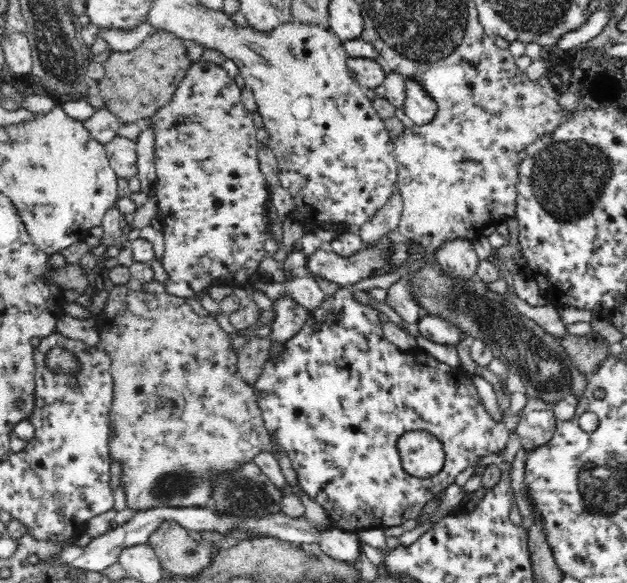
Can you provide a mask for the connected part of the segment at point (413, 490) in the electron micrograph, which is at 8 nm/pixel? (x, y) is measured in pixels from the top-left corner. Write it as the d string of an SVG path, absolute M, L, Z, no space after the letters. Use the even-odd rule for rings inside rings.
M340 286L338 290L330 295L324 295L320 305L309 311L308 319L300 327L300 331L291 339L284 342L280 348L281 352L272 355L266 361L262 374L257 383L252 387L261 408L261 417L266 426L267 432L274 437L277 445L286 452L290 458L291 465L298 474L298 488L308 493L316 503L320 503L326 515L331 519L333 527L341 530L359 531L368 528L382 530L386 527L402 525L408 519L414 519L421 513L423 507L432 500L440 490L446 490L449 485L455 484L456 476L470 465L480 461L484 455L490 455L494 451L504 450L508 443L509 431L505 424L496 423L482 406L476 387L472 384L469 375L462 368L452 368L445 363L431 357L429 353L417 348L414 352L400 350L396 345L390 343L382 329L382 322L378 315L380 310L359 302L354 297L357 289L354 286ZM422 430L435 435L442 443L445 451L445 464L442 472L432 479L412 478L407 475L400 465L400 454L396 450L396 441L402 433L408 431Z

